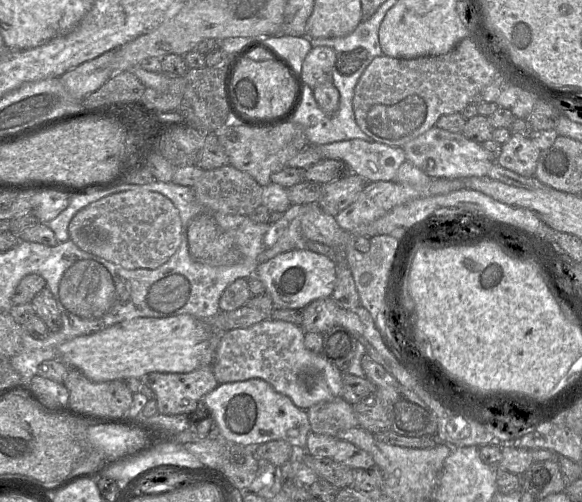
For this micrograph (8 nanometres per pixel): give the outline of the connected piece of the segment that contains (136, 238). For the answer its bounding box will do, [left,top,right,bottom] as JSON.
[68,191,183,269]

